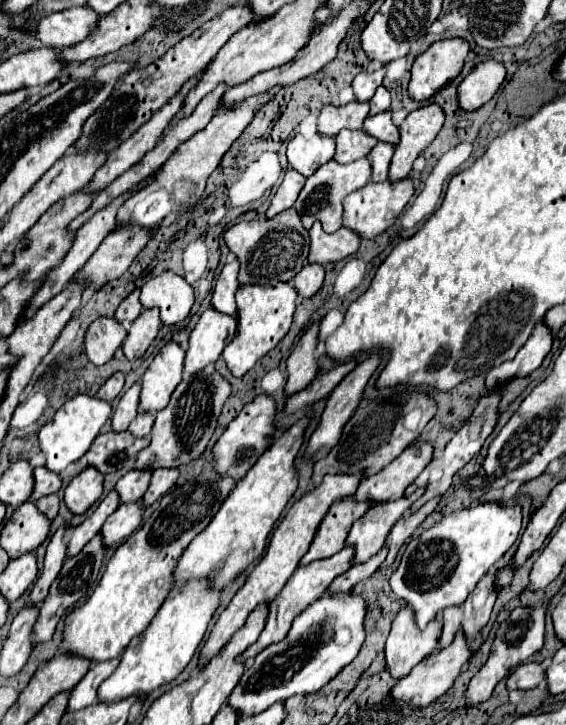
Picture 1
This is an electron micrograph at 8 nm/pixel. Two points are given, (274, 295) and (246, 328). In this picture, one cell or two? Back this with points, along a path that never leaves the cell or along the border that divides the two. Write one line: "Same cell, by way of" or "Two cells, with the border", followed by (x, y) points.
Same cell, by way of (244, 323)

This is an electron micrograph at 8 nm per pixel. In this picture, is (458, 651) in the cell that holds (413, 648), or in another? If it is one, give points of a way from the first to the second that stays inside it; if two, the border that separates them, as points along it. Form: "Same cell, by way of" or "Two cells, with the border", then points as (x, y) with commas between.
Two cells, with the border (396, 681), (408, 676), (409, 672), (421, 660), (430, 656), (439, 648)

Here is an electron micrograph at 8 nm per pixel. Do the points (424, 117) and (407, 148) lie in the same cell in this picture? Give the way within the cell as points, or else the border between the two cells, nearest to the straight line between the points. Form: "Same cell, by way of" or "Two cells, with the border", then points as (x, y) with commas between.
Same cell, by way of (421, 139)

